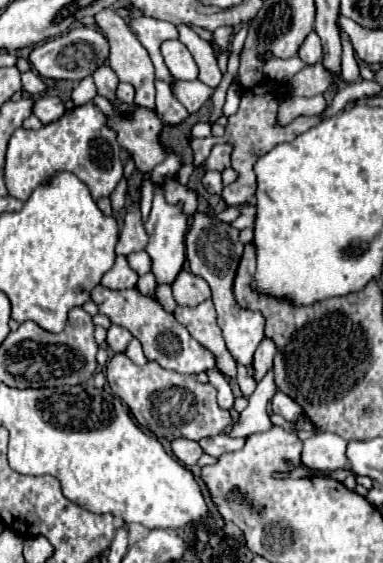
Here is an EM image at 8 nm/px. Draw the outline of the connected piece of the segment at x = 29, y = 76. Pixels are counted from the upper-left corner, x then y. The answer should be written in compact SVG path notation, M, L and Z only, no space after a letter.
M33 70L23 72L23 74L21 74L21 82L23 82L23 88L25 88L29 94L39 94L39 92L43 92L43 88L45 88L45 84L41 82L41 78L37 78L37 74L35 74Z

